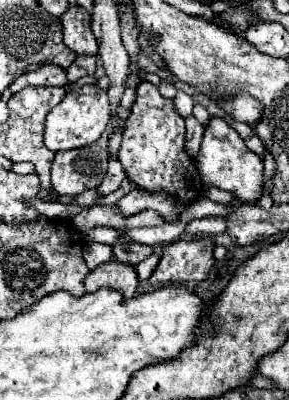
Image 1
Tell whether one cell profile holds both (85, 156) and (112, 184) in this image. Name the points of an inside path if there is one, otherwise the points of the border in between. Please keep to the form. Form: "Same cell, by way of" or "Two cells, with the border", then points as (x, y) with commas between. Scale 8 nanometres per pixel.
Two cells, with the border (97, 189), (98, 185), (102, 184), (104, 177), (107, 175), (107, 166), (109, 165), (109, 154)

